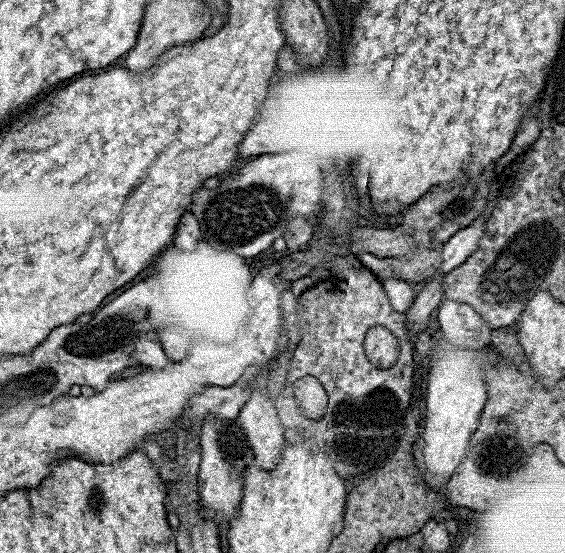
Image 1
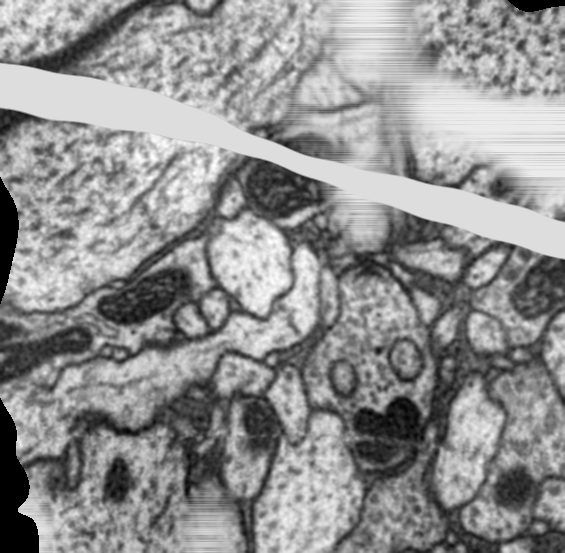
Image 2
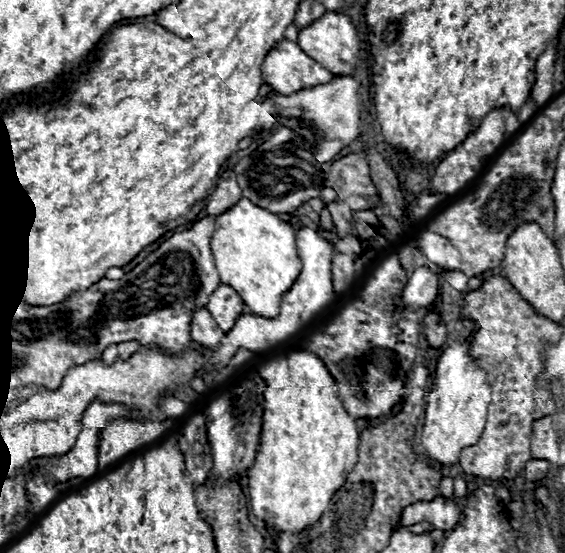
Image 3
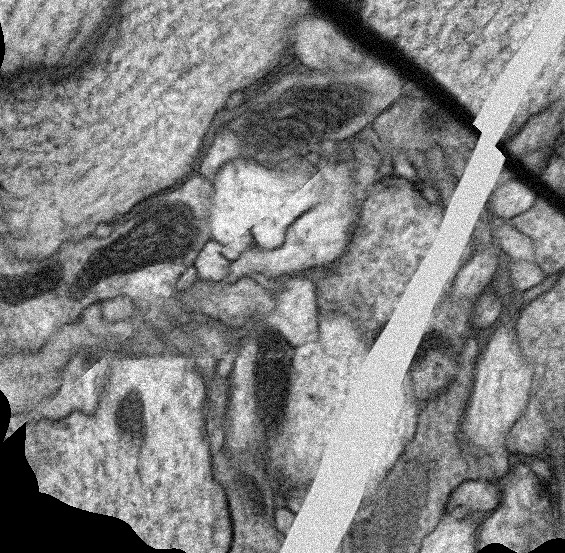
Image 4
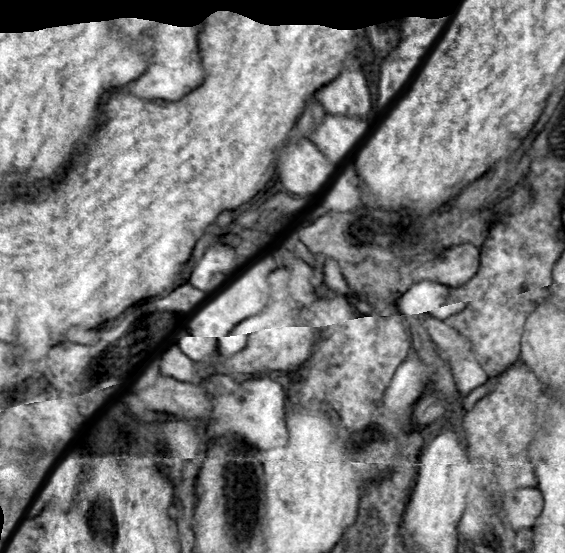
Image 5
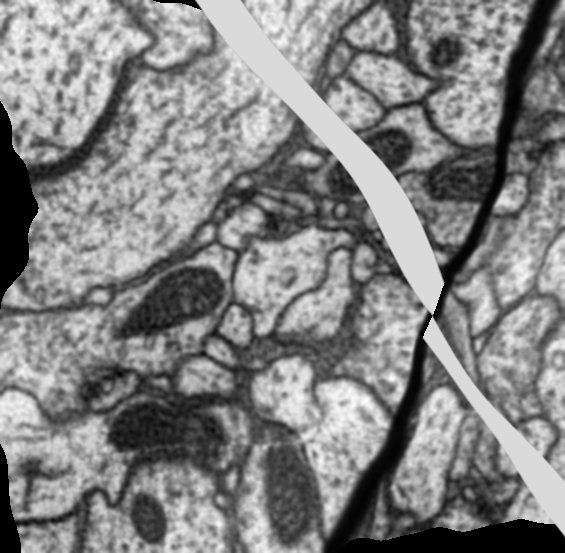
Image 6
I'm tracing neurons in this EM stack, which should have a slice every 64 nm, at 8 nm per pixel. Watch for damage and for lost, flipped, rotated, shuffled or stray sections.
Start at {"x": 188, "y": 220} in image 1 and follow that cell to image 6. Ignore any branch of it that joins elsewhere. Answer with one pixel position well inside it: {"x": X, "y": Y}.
{"x": 248, "y": 221}

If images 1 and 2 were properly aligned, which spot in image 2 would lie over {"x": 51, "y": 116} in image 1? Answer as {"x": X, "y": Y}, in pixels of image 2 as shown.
{"x": 107, "y": 46}

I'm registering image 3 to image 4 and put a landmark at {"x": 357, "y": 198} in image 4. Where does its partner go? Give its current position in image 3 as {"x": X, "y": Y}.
{"x": 346, "y": 271}

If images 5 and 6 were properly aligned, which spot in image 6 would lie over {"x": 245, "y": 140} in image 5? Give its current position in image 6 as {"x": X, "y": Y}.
{"x": 259, "y": 99}

